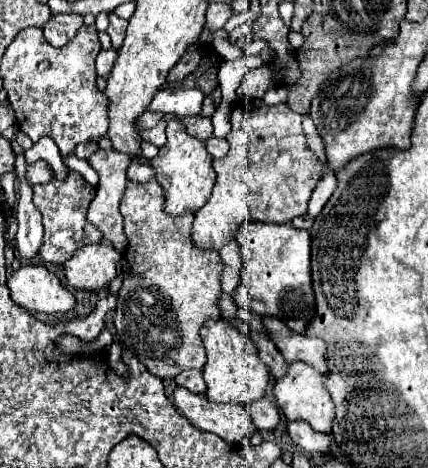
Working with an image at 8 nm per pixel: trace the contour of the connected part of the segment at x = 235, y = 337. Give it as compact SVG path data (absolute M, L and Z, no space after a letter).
M209 319L201 329L201 337L207 351L207 363L203 367L203 379L207 383L207 399L213 403L241 403L251 405L267 391L269 367L261 361L255 341L241 335L239 329L225 319Z

